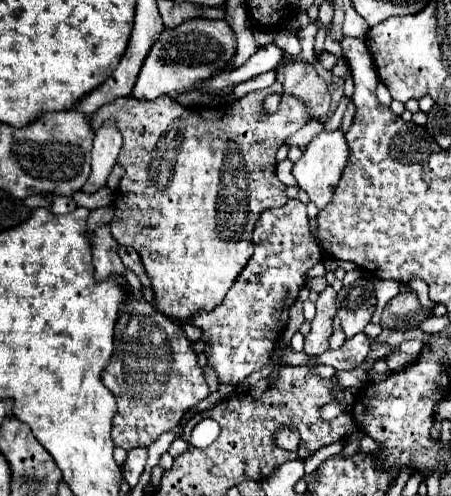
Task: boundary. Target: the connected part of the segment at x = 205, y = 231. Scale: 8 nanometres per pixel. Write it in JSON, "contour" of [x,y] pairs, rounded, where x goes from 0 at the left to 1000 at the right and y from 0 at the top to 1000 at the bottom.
{"contour":[[[623,165],[490,218],[419,218],[388,206],[379,194],[353,194],[339,206],[308,206],[304,198],[282,194],[233,210],[197,242],[206,266],[233,246],[255,246],[273,274],[259,331],[277,339],[277,355],[268,359],[251,407],[255,431],[246,444],[246,472],[264,492],[308,508],[335,560],[348,625],[392,649],[419,645],[437,625],[472,625],[490,613],[517,565],[561,512],[557,468],[574,431],[636,407],[632,375],[610,355],[610,306],[645,270],[667,262],[690,234],[685,218],[645,190],[627,190],[619,222],[592,230],[583,222],[583,202],[592,190],[610,185],[627,190]]]}

